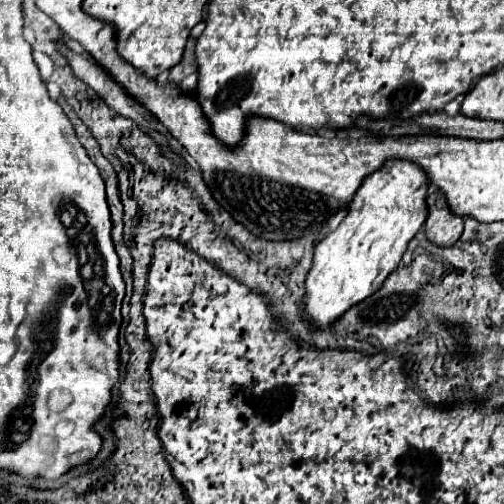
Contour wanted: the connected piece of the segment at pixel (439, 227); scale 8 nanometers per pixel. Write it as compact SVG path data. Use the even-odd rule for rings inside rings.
M435 191L427 197L429 217L425 221L425 233L429 241L439 247L451 247L463 233L463 217L451 213L447 199L441 191Z

